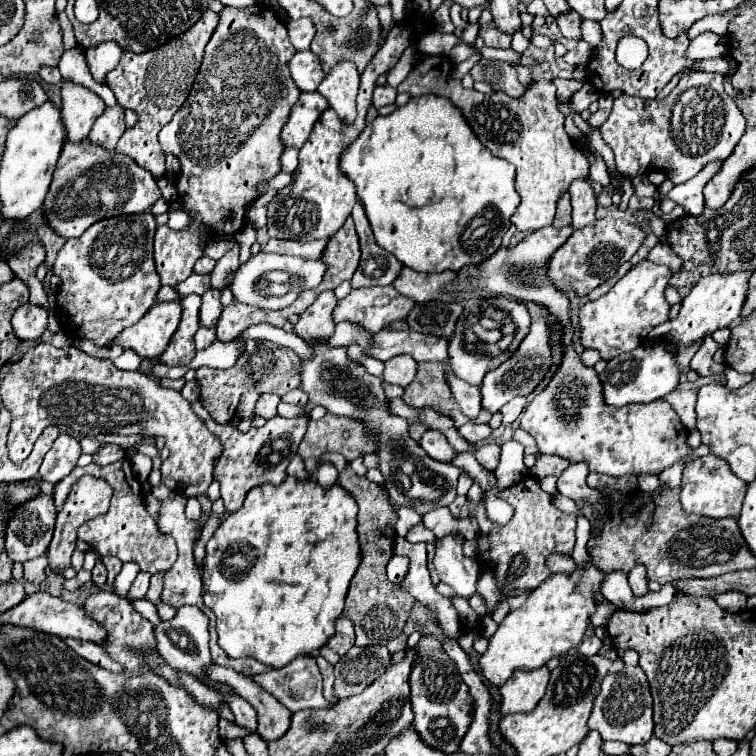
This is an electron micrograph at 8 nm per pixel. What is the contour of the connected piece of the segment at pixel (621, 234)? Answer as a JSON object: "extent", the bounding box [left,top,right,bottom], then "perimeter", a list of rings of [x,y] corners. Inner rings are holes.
{"extent":[548,217,644,295],"perimeter":[[[610,217],[598,219],[590,223],[588,227],[574,231],[570,239],[552,255],[548,275],[552,277],[552,283],[560,287],[562,291],[576,293],[576,295],[588,295],[592,289],[612,279],[616,269],[636,253],[642,239],[644,239],[644,233],[640,231],[640,227],[632,223],[610,219]]]}

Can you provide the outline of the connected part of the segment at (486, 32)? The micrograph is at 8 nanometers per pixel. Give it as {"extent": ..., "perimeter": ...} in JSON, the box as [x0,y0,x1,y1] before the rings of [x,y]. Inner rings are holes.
{"extent":[478,23,512,49],"perimeter":[[[488,23],[486,27],[480,27],[480,33],[478,33],[484,43],[488,47],[502,47],[502,49],[508,49],[510,47],[510,41],[512,41],[512,35],[508,33],[502,33],[494,23]]]}

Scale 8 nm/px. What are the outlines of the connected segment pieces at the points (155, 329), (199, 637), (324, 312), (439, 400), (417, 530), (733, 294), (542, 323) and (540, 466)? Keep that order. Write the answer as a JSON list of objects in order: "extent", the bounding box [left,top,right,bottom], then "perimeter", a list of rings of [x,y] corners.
[{"extent":[114,301,182,359],"perimeter":[[[180,301],[154,305],[140,321],[122,329],[116,335],[114,343],[118,343],[122,349],[132,347],[134,351],[140,351],[140,355],[148,359],[160,357],[168,347],[172,335],[176,333],[180,319],[182,319]]]},{"extent":[154,605,236,697],"perimeter":[[[184,605],[176,611],[174,619],[170,621],[162,621],[156,629],[154,629],[154,635],[156,635],[156,641],[158,641],[158,653],[164,657],[164,661],[182,671],[182,673],[188,673],[196,679],[200,679],[204,685],[208,685],[210,689],[214,691],[220,691],[224,697],[228,693],[236,693],[230,685],[226,683],[220,683],[220,681],[212,681],[208,677],[208,667],[212,665],[212,657],[210,657],[210,647],[208,647],[208,617],[198,609],[198,607],[192,607],[192,605]]]},{"extent":[294,291,338,339],"perimeter":[[[324,291],[318,295],[318,299],[300,315],[300,321],[294,325],[294,333],[302,339],[330,339],[334,331],[334,307],[338,299],[334,291]]]},{"extent":[402,363,468,427],"perimeter":[[[418,363],[416,379],[404,389],[402,399],[412,407],[430,405],[436,411],[454,419],[456,427],[468,423],[468,417],[462,415],[446,379],[446,363]]]},{"extent":[406,525,436,545],"perimeter":[[[418,525],[418,527],[414,527],[408,535],[406,535],[406,539],[410,543],[432,543],[432,545],[436,544],[436,535],[432,533],[432,531],[428,531],[426,527],[422,527],[422,525]]]},{"extent":[648,271,754,347],"perimeter":[[[736,271],[736,273],[712,273],[712,275],[702,277],[692,287],[692,291],[684,297],[678,317],[666,321],[664,325],[654,327],[648,333],[648,337],[666,339],[666,341],[674,343],[676,347],[682,347],[686,343],[700,341],[702,335],[706,335],[706,333],[714,333],[716,329],[728,327],[742,313],[742,307],[748,297],[748,281],[750,281],[752,273],[754,271],[742,271],[742,273]]]},{"extent":[480,317,550,413],"perimeter":[[[548,317],[534,319],[528,337],[518,347],[518,351],[512,355],[512,359],[508,359],[506,363],[502,363],[494,371],[488,371],[488,375],[484,377],[484,381],[480,385],[482,395],[484,395],[484,403],[482,403],[484,409],[488,409],[492,413],[500,411],[500,407],[504,403],[508,403],[510,399],[514,399],[516,395],[524,395],[526,397],[538,385],[538,381],[544,377],[546,369],[550,367],[550,345],[548,345],[548,335],[550,335],[548,329],[550,329],[550,323],[548,321],[550,321]]]},{"extent":[530,455,570,479],"perimeter":[[[538,455],[536,465],[530,469],[532,475],[536,475],[538,479],[546,477],[546,475],[560,475],[566,467],[570,465],[570,461],[558,457],[558,455]]]}]

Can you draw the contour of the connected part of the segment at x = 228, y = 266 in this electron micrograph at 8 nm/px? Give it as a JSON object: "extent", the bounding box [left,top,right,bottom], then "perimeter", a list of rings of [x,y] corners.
{"extent":[212,243,240,283],"perimeter":[[[234,243],[234,247],[220,261],[216,261],[216,267],[212,271],[212,281],[216,283],[224,281],[228,273],[234,273],[236,265],[240,265],[240,245],[238,243]]]}

